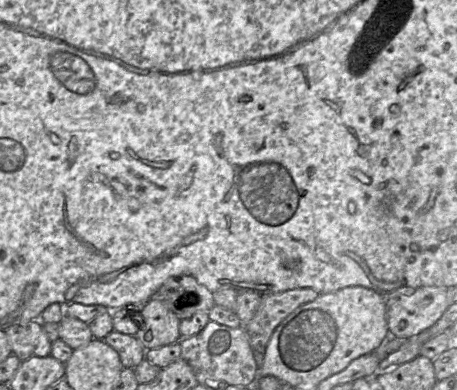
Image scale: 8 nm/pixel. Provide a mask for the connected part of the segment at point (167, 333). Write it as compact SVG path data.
M157 298L140 307L140 328L134 335L145 350L160 348L181 341L181 320Z

